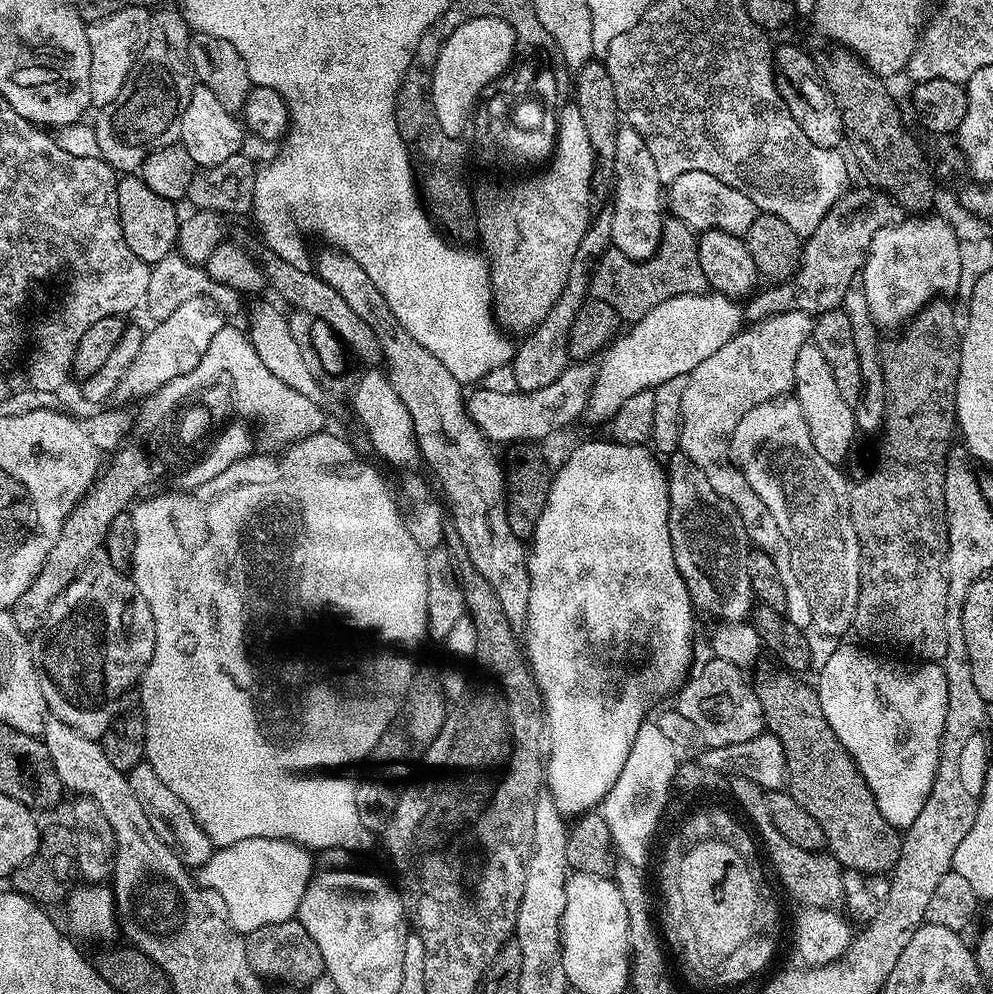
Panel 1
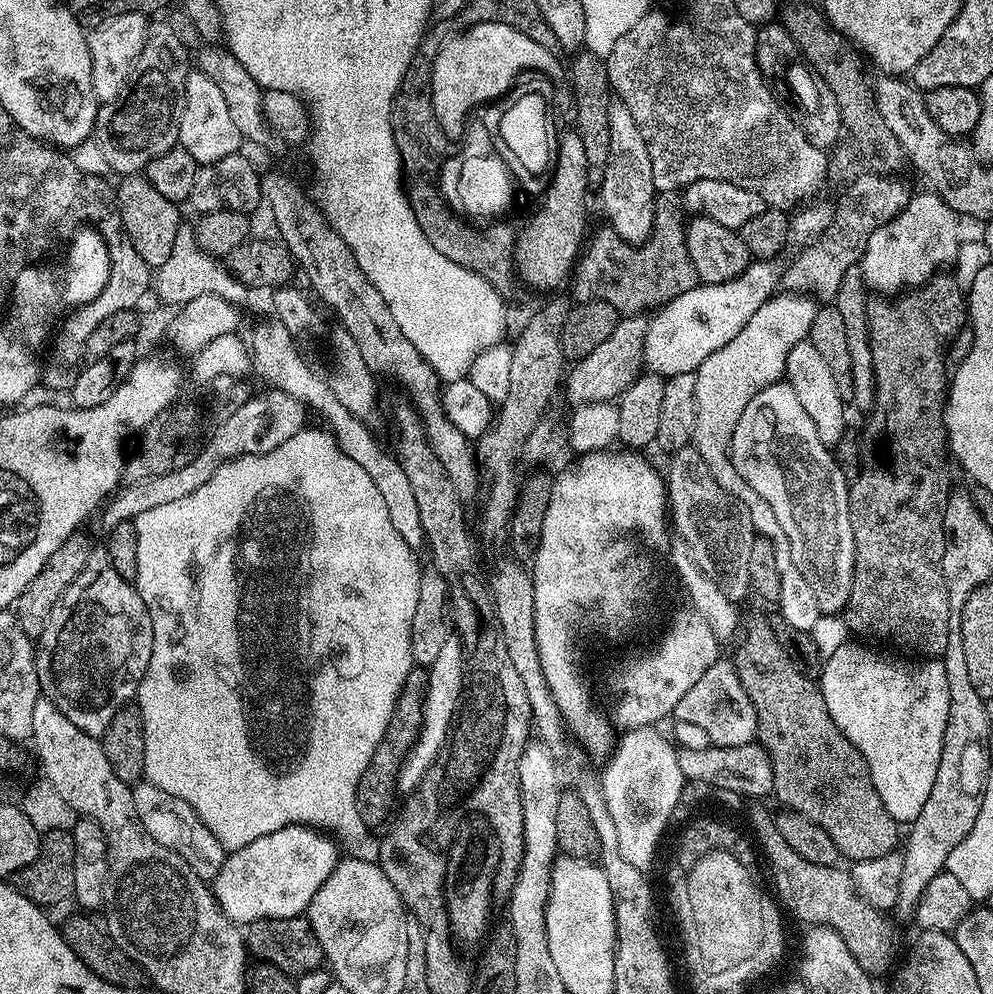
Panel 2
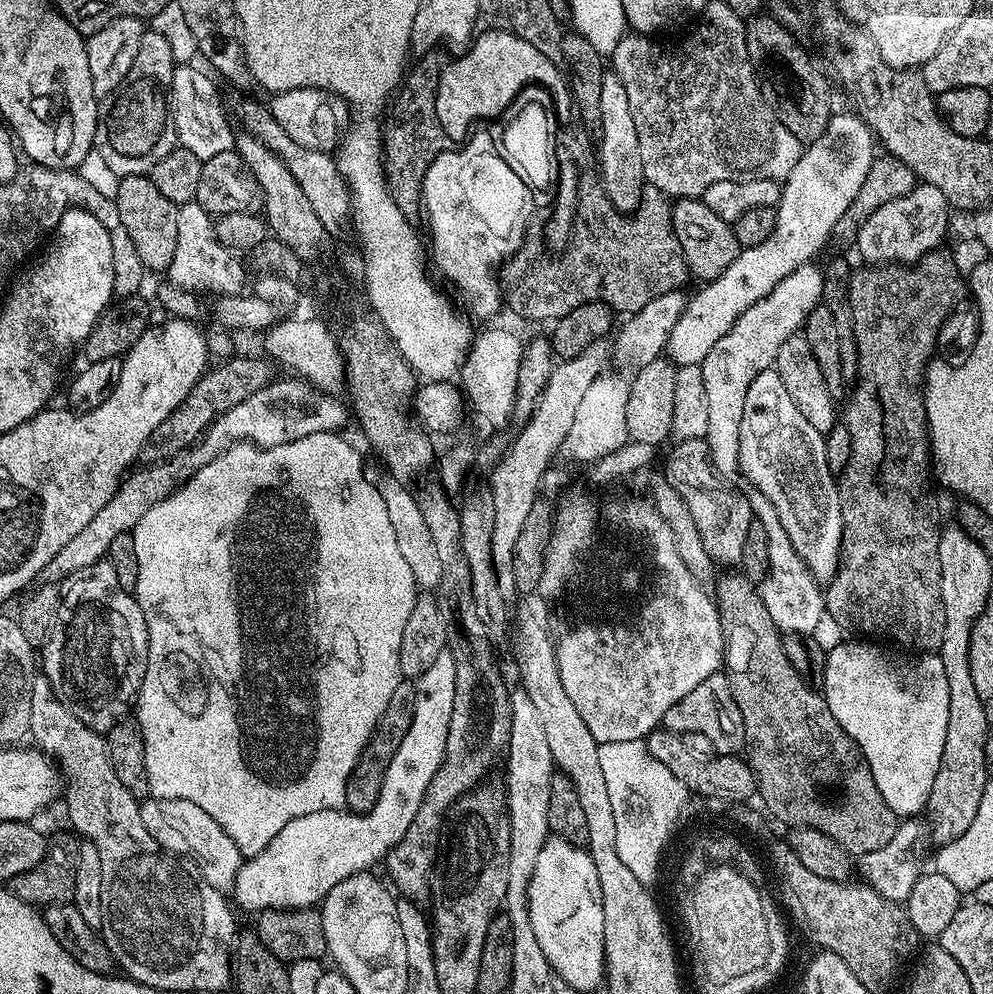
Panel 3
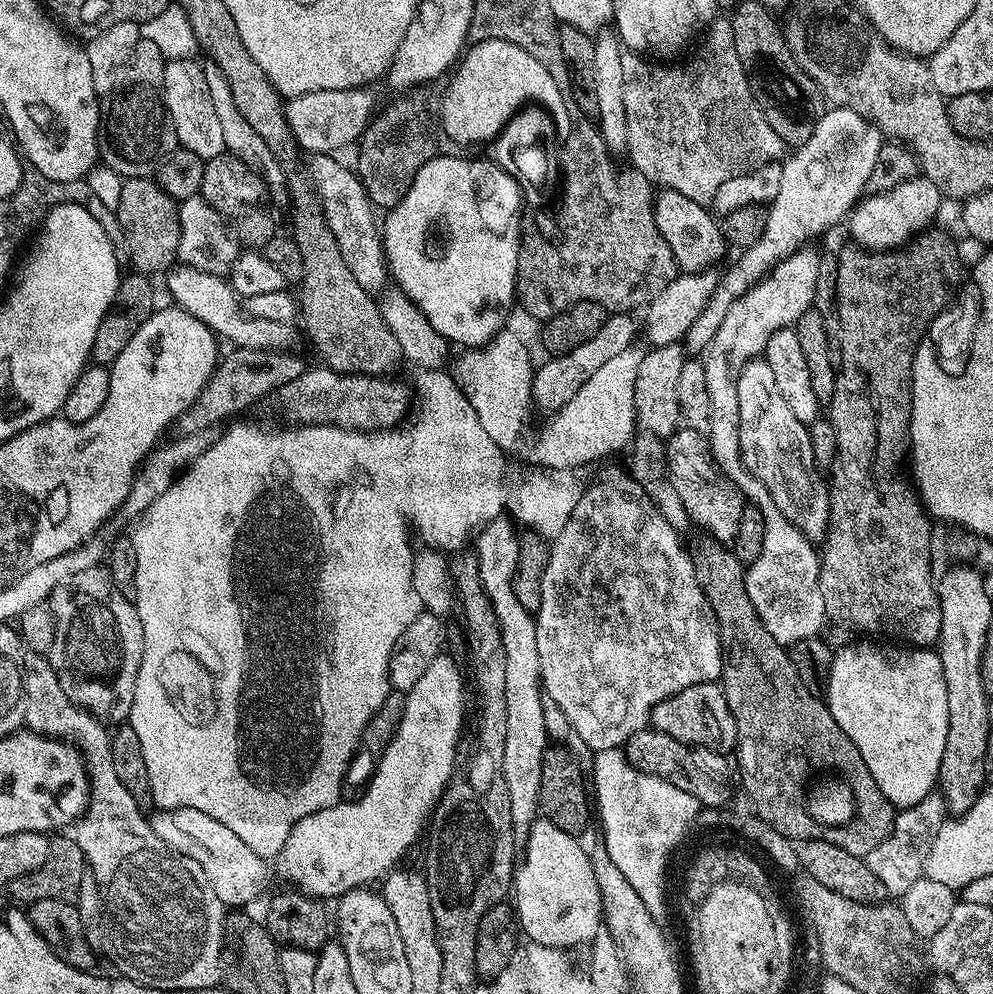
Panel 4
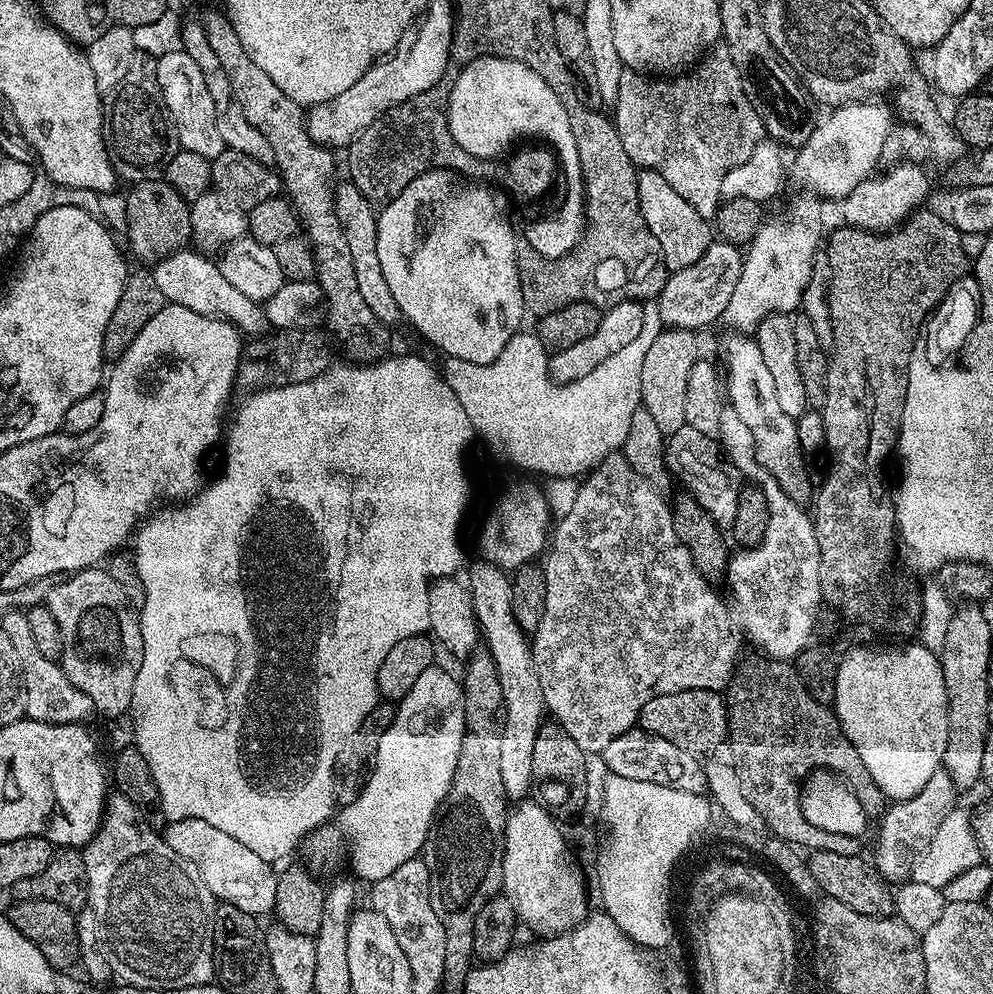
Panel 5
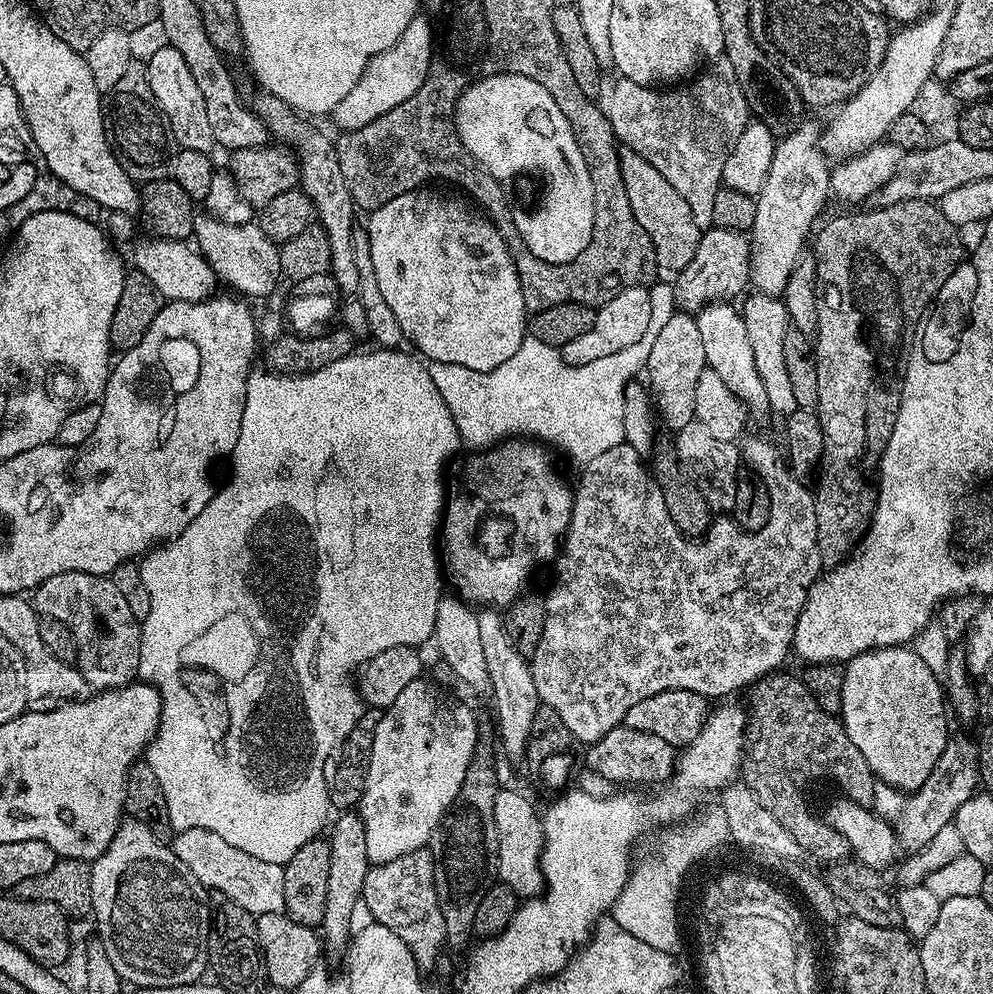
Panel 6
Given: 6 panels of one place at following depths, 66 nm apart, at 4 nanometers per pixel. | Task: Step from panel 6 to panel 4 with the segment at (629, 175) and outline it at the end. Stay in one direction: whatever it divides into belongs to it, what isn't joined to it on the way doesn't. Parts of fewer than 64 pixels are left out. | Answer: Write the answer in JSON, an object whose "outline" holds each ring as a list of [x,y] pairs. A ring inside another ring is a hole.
{"outline":[[[660,188],[655,193],[654,203],[656,225],[674,254],[677,269],[681,273],[706,272],[716,266],[712,264],[723,258],[724,248],[726,249],[720,220],[705,205],[694,202],[694,198],[686,198],[686,194],[678,194],[678,190]]]}

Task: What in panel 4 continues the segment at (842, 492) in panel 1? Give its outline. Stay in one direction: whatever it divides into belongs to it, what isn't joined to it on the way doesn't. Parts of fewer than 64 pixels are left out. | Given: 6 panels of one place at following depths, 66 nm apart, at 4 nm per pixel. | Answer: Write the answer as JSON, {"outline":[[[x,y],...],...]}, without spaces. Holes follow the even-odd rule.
{"outline":[[[762,358],[750,361],[738,378],[738,418],[740,419],[740,459],[750,474],[770,490],[778,510],[802,530],[807,540],[823,541],[828,534],[830,494],[828,480],[818,463],[809,425],[798,422],[774,382],[774,373]]]}

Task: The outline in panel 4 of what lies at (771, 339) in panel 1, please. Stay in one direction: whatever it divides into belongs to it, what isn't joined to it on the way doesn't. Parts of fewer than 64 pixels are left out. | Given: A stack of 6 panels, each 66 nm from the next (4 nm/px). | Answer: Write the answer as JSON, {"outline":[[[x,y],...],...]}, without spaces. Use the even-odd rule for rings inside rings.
{"outline":[[[805,246],[799,248],[794,254],[790,254],[785,260],[780,260],[776,264],[776,267],[764,276],[760,281],[757,282],[754,287],[745,294],[745,296],[740,296],[733,304],[730,306],[730,310],[726,312],[726,318],[722,318],[722,326],[718,326],[718,334],[714,334],[712,343],[708,345],[706,349],[706,355],[703,357],[704,369],[706,370],[706,390],[710,390],[710,430],[708,431],[707,438],[708,444],[712,447],[712,457],[716,460],[717,466],[722,469],[727,476],[731,478],[732,481],[736,483],[736,488],[740,493],[743,494],[745,501],[751,507],[762,510],[764,515],[764,541],[762,542],[762,554],[758,554],[758,558],[754,563],[747,565],[744,574],[744,585],[746,586],[746,594],[750,594],[750,602],[754,606],[754,610],[758,614],[758,618],[762,622],[762,626],[766,626],[766,630],[770,633],[775,640],[780,644],[785,646],[791,646],[796,644],[800,640],[811,640],[813,638],[819,637],[821,635],[820,627],[826,624],[826,617],[824,614],[824,603],[822,602],[822,590],[820,589],[820,558],[815,548],[813,541],[807,540],[802,534],[802,530],[798,526],[794,526],[790,522],[790,518],[786,518],[786,514],[782,514],[782,510],[778,510],[778,502],[774,502],[774,497],[770,495],[770,490],[766,490],[765,484],[761,482],[758,478],[754,478],[754,474],[750,474],[747,468],[744,467],[740,459],[740,419],[738,418],[738,378],[740,377],[740,372],[750,363],[750,361],[757,359],[763,353],[766,345],[770,342],[770,338],[778,330],[783,328],[791,328],[795,325],[798,318],[802,318],[802,314],[807,308],[813,307],[814,301],[816,299],[816,283],[819,280],[819,262],[820,262],[819,251],[812,249],[812,246]]]}

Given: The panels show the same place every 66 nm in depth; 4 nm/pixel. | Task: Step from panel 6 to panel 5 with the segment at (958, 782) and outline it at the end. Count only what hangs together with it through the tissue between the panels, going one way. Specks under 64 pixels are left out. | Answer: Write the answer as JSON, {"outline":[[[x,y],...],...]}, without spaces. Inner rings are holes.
{"outline":[[[941,770],[931,776],[930,782],[926,782],[926,786],[922,786],[922,790],[914,794],[914,798],[897,800],[887,805],[879,821],[880,838],[876,842],[876,856],[874,855],[875,866],[884,880],[904,882],[911,877],[918,858],[922,858],[930,842],[934,842],[934,834],[938,834],[946,814],[950,814],[957,807],[956,796],[958,789],[950,774]]]}

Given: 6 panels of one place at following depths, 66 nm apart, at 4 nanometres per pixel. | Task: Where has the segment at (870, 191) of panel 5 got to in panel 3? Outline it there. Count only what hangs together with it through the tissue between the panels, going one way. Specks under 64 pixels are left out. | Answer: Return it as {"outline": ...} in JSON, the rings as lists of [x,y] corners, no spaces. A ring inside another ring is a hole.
{"outline":[[[920,182],[902,198],[878,206],[870,218],[866,218],[855,233],[856,248],[861,261],[872,266],[911,265],[921,260],[927,252],[935,252],[941,247],[948,232],[948,212],[950,205],[938,190],[938,186]]]}

